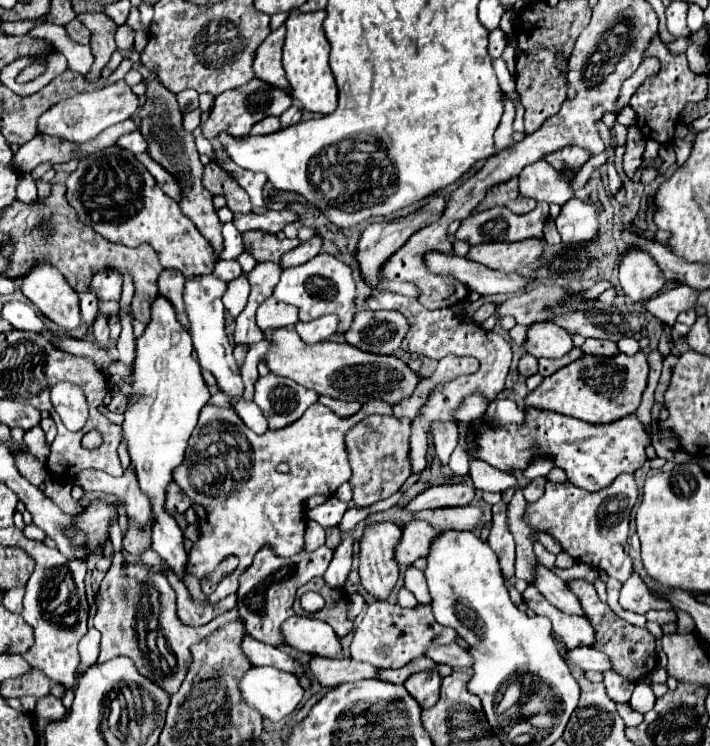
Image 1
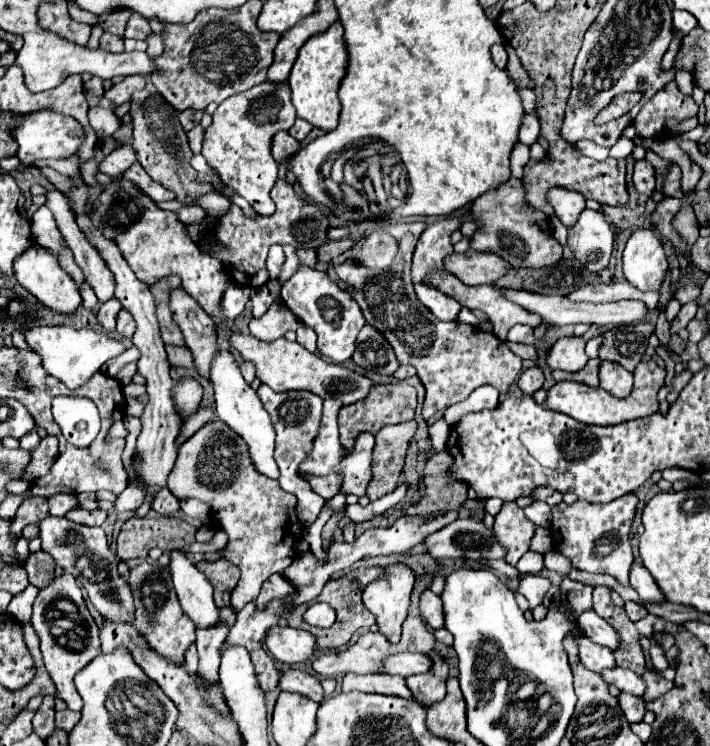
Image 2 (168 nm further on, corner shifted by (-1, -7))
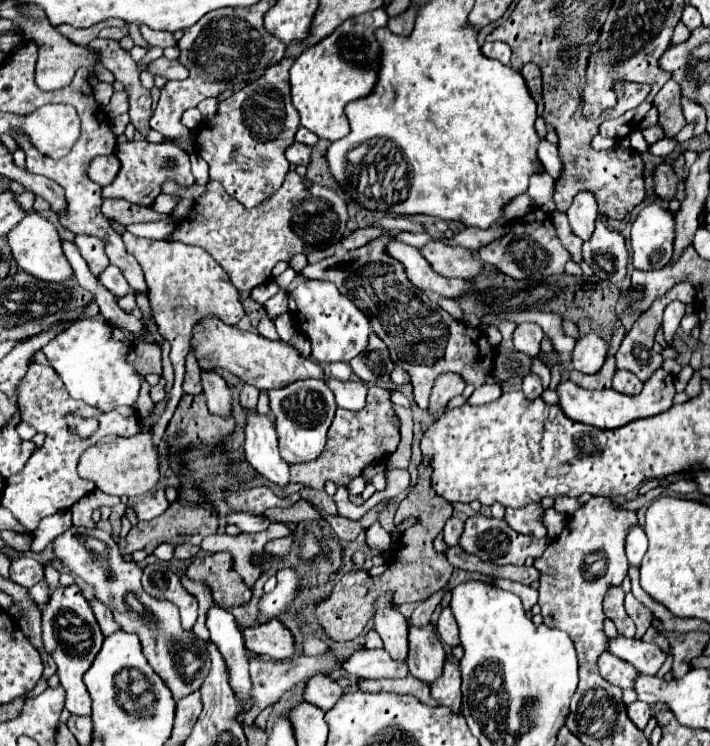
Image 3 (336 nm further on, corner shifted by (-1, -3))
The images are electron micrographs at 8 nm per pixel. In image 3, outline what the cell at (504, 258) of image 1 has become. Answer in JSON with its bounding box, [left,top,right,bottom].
[421,240,483,278]

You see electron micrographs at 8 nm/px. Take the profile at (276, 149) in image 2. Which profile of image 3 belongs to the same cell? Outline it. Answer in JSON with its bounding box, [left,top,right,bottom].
[287,144,311,166]

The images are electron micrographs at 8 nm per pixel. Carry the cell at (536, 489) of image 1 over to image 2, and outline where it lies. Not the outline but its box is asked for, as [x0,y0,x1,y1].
[525,502,551,526]

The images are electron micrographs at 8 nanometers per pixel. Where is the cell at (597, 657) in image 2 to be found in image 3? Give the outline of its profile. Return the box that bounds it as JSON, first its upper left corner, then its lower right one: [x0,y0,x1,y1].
[599,652,639,688]

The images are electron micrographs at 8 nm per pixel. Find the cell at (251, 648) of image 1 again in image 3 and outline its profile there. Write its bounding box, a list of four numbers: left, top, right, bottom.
[305,674,343,712]

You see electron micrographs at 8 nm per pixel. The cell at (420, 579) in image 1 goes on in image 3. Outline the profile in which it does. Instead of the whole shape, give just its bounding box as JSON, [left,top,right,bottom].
[437,608,461,646]

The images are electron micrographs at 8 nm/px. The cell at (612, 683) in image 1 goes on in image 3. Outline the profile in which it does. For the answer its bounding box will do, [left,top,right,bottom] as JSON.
[627,702,651,730]

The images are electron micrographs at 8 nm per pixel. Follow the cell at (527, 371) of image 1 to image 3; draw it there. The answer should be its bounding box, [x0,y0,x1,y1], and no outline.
[523,374,543,400]

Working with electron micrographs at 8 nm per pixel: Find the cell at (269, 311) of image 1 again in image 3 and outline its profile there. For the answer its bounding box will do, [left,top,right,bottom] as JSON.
[259,318,279,340]

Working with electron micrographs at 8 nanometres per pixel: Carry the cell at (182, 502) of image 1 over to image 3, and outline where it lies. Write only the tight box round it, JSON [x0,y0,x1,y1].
[133,490,169,520]

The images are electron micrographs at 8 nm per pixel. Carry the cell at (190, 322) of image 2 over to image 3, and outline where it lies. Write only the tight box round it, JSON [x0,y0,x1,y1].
[201,372,233,418]

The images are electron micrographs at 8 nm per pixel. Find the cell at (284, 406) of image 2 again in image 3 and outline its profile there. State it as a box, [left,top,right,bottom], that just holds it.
[269,378,337,464]

